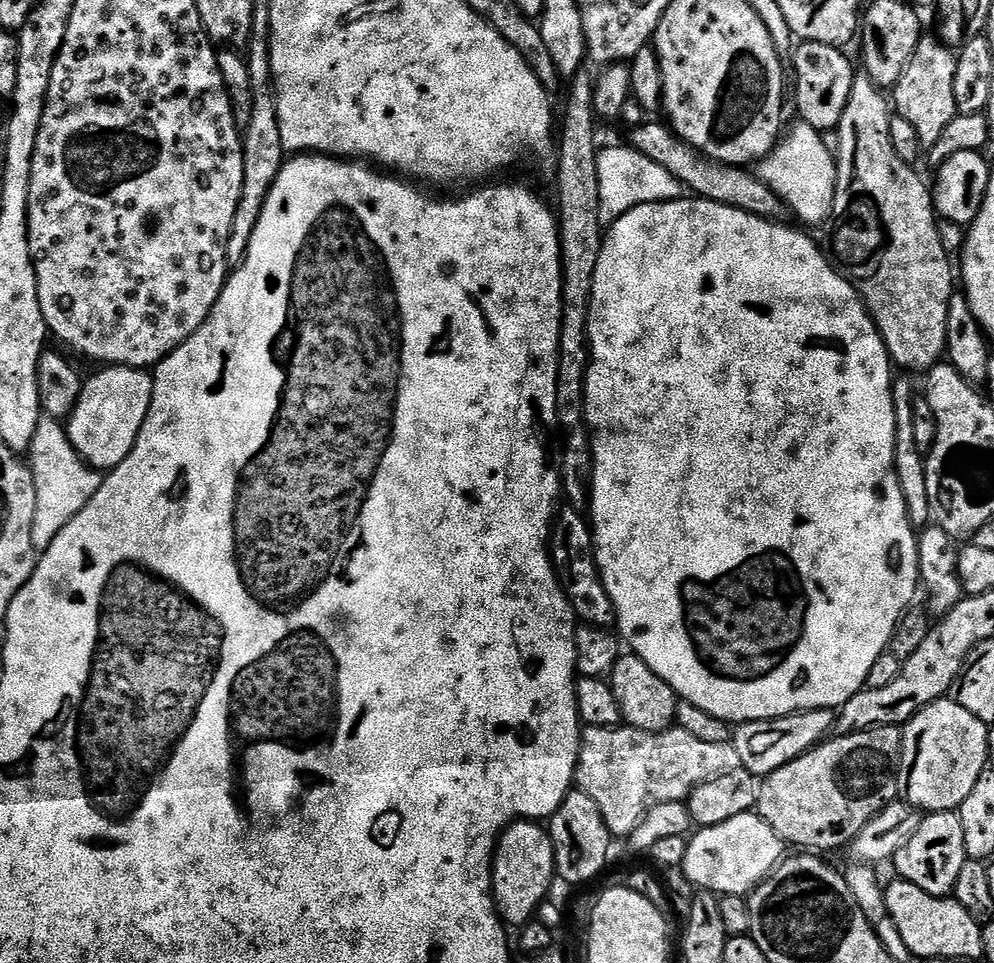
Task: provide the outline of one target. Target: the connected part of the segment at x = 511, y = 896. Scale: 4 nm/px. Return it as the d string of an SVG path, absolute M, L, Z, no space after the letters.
M517 820L504 829L496 843L496 855L492 858L492 898L505 925L512 927L513 924L513 929L519 930L533 923L540 905L549 899L552 880L556 879L554 846L543 823Z

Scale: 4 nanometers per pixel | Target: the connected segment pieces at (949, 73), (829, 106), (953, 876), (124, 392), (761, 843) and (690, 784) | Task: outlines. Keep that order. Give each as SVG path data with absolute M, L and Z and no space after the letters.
M925 35L920 39L912 55L912 61L906 66L894 89L895 115L906 118L906 122L914 126L914 130L918 132L918 142L924 150L932 148L934 142L938 142L942 130L946 130L947 124L957 116L954 106L957 53L935 35L932 36Z
M805 40L795 45L790 57L790 72L796 75L796 112L803 123L821 134L839 129L840 119L850 102L850 90L858 72L852 69L844 48Z
M959 811L930 812L921 819L918 830L914 830L912 837L896 852L895 875L918 886L918 890L926 890L926 894L948 898L952 896L954 882L958 882L962 866L969 859Z
M104 366L96 371L100 372L83 381L78 402L66 421L66 431L72 448L90 467L111 470L130 454L142 422L146 422L152 401L153 373L119 366Z
M751 811L730 818L730 822L718 822L718 826L699 829L688 840L682 873L690 883L697 884L697 889L705 892L747 897L775 872L785 856L784 841L770 830L770 826L766 826L760 815Z
M627 726L583 729L575 787L590 794L602 810L613 837L626 838L654 806L666 802L681 803L708 780L717 780L740 766L735 743L701 742L678 726L665 732L647 732Z

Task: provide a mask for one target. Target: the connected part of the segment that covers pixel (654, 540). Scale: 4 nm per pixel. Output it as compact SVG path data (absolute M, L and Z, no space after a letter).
M681 198L668 200L665 204L643 204L630 209L622 218L618 218L607 229L602 246L602 254L598 254L598 270L594 270L594 286L592 301L588 311L588 343L592 361L588 363L586 386L584 387L584 418L588 422L588 431L592 437L592 494L590 497L590 527L592 544L596 547L596 565L604 583L606 594L610 594L610 602L614 602L616 611L615 627L620 628L619 635L623 643L628 644L631 651L658 678L666 681L676 692L680 700L688 700L706 714L714 714L714 718L722 718L733 726L749 724L755 720L777 720L780 716L790 716L794 712L809 712L819 708L833 710L843 709L847 700L854 698L868 682L870 669L883 652L888 651L894 630L905 612L913 607L912 600L918 596L920 583L920 567L916 553L917 533L908 521L906 502L902 498L902 486L896 473L896 411L892 386L894 383L894 365L888 359L888 351L884 339L876 328L876 323L869 316L864 301L853 290L852 284L846 282L832 268L831 259L807 236L799 227L787 228L784 224L776 224L775 219L764 219L716 201L699 198Z

